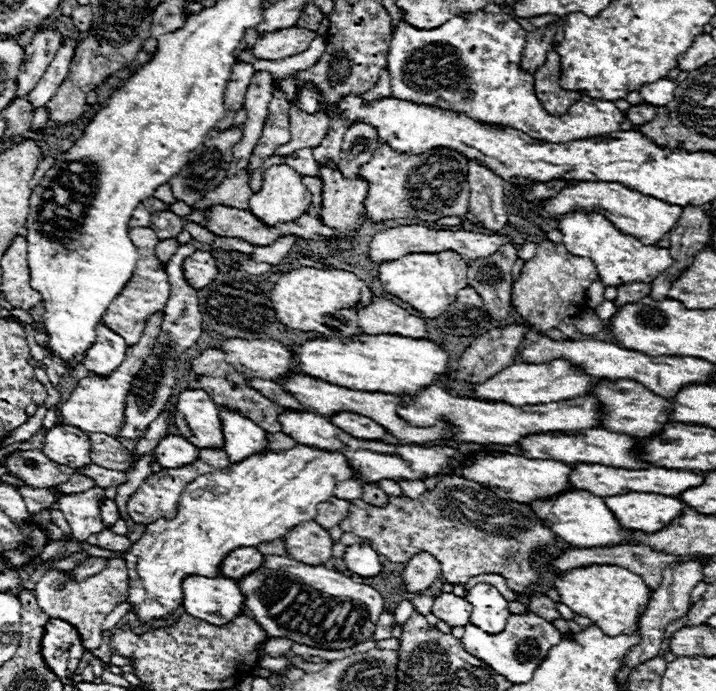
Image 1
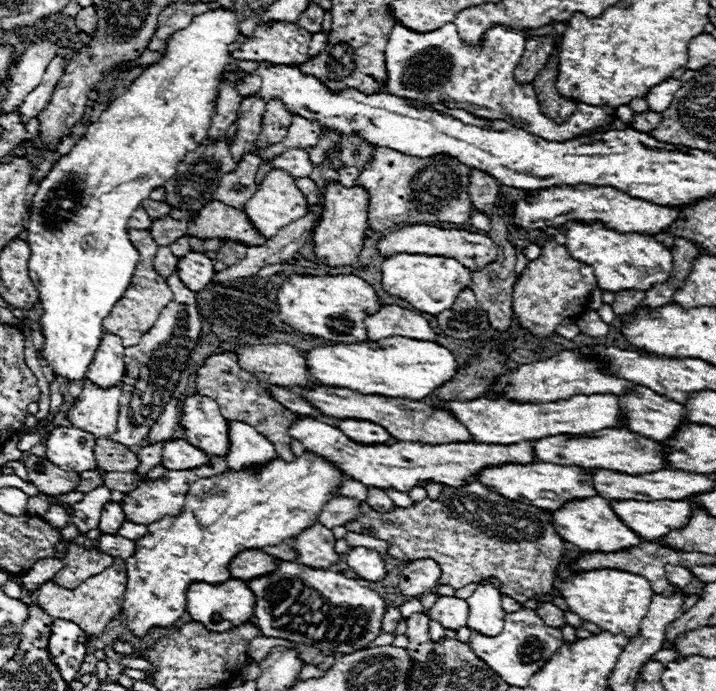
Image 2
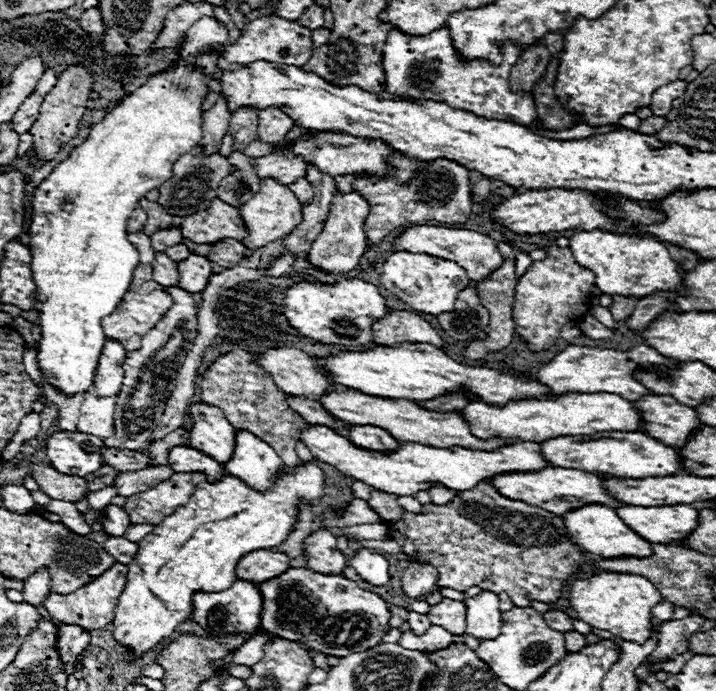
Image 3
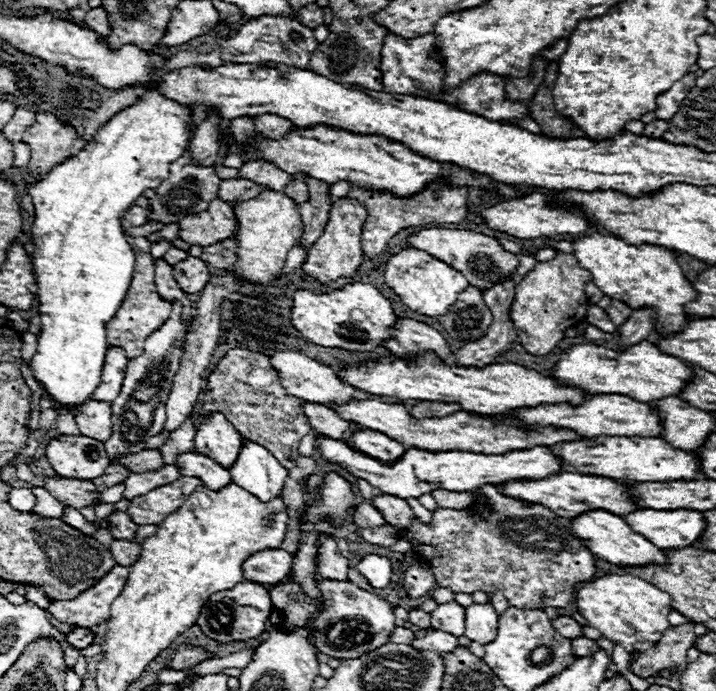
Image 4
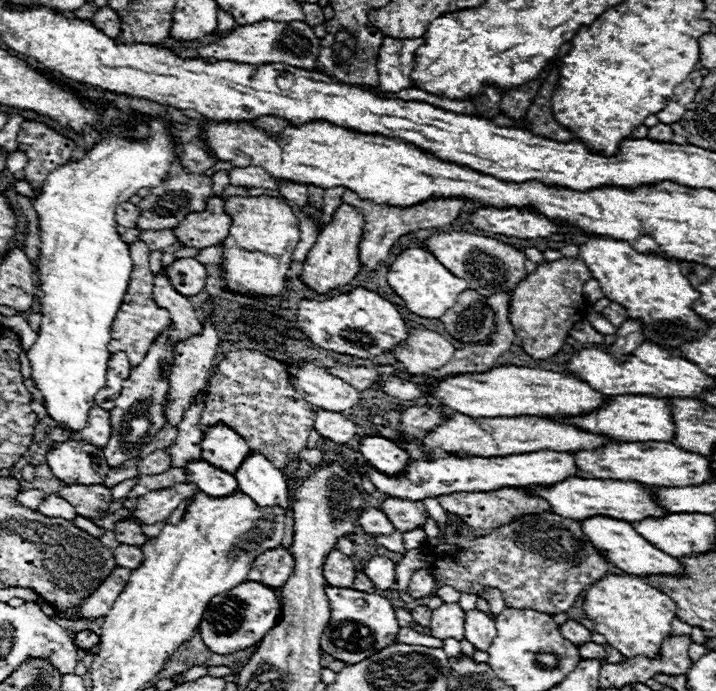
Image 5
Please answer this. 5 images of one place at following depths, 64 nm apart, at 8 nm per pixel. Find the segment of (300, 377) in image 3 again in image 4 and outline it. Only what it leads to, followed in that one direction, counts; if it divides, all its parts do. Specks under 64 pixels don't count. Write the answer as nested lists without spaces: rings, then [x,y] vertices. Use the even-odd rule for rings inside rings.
[[[280,350],[270,356],[270,362],[272,362],[274,370],[278,372],[280,382],[288,390],[288,394],[302,398],[306,402],[320,402],[324,406],[332,406],[332,402],[346,402],[348,398],[354,398],[358,392],[356,388],[342,382],[330,366],[316,362],[316,360],[308,358],[306,354],[292,352],[292,350]]]

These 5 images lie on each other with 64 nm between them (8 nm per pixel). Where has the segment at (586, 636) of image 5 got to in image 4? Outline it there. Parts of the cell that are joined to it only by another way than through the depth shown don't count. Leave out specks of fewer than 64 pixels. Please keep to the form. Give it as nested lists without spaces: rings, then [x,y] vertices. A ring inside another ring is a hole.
[[[558,616],[552,620],[552,626],[558,634],[564,634],[564,638],[574,638],[574,636],[582,636],[582,630],[580,630],[580,624],[570,618],[570,616]]]

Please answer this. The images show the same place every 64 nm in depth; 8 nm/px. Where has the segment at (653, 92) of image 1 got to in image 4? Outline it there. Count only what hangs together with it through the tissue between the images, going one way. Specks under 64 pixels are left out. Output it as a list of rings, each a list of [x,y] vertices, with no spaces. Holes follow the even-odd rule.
[[[686,74],[680,82],[674,82],[674,86],[670,90],[662,92],[656,98],[656,104],[658,104],[658,108],[654,110],[656,112],[656,118],[670,120],[672,114],[676,114],[676,110],[678,110],[678,102],[686,98],[686,94],[694,86],[694,82],[696,82],[696,78],[692,74]]]

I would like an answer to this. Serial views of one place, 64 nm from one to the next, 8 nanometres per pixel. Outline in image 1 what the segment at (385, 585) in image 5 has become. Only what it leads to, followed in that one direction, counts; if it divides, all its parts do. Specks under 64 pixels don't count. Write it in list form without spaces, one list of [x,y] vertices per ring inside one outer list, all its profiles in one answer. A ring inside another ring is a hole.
[[[352,544],[346,546],[346,552],[342,556],[346,568],[358,576],[376,576],[382,572],[380,556],[370,544]]]

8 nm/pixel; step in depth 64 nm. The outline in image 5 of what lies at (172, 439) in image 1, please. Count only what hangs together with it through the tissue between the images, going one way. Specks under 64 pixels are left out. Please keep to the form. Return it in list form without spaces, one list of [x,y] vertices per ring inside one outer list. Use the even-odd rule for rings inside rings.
[[[188,460],[184,466],[188,480],[198,484],[198,490],[212,494],[212,496],[224,496],[232,490],[238,490],[236,478],[216,466],[212,466],[206,460]]]

